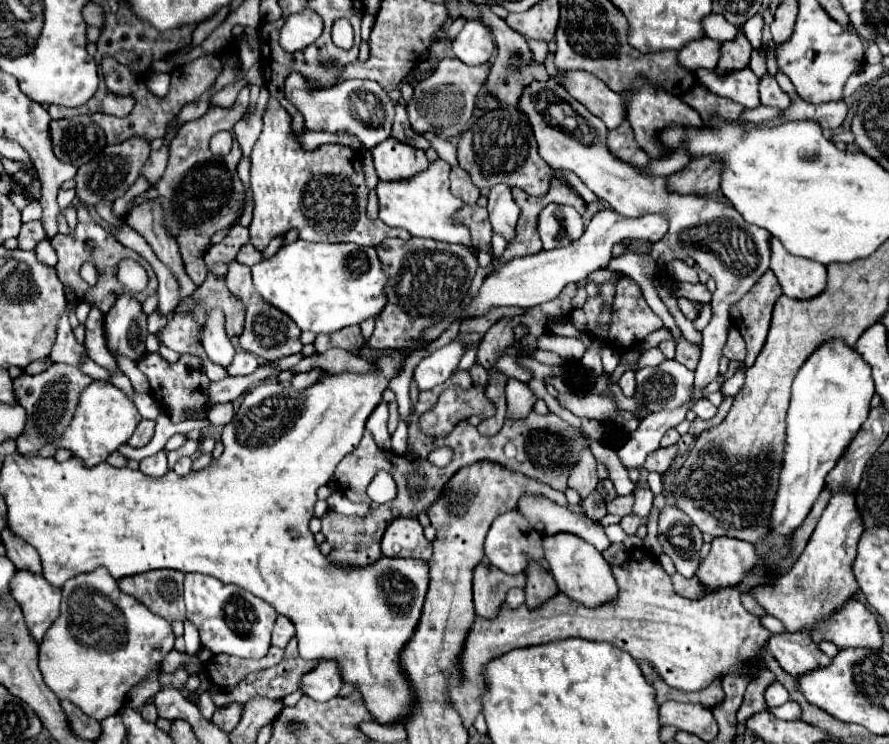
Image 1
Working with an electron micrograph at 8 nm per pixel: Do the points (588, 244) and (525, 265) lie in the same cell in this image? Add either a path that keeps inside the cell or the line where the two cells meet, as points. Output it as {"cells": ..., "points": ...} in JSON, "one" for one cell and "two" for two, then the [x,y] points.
{"cells":"one","points":[[561,270]]}

